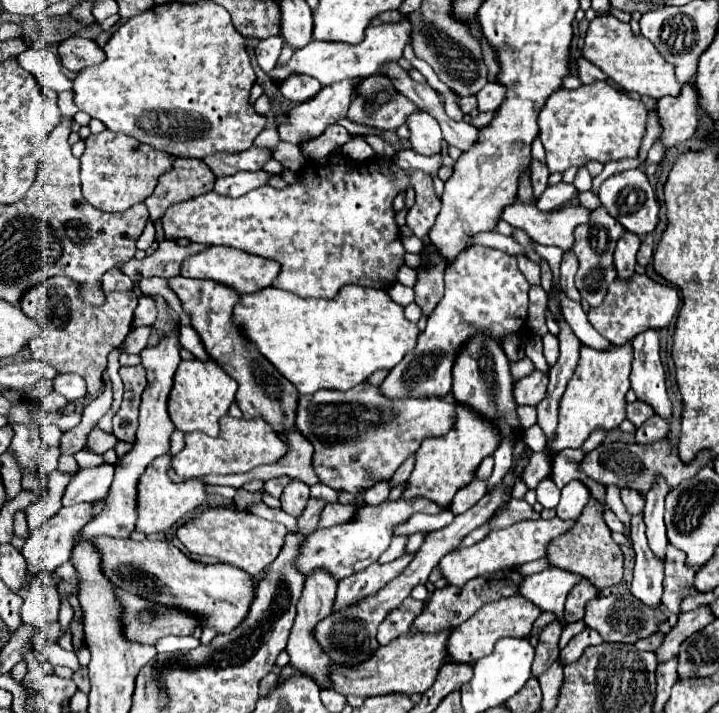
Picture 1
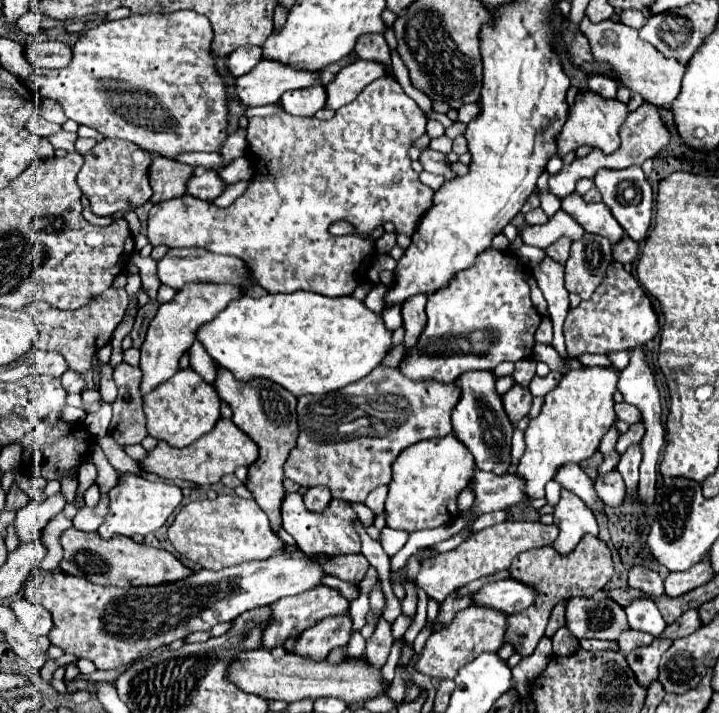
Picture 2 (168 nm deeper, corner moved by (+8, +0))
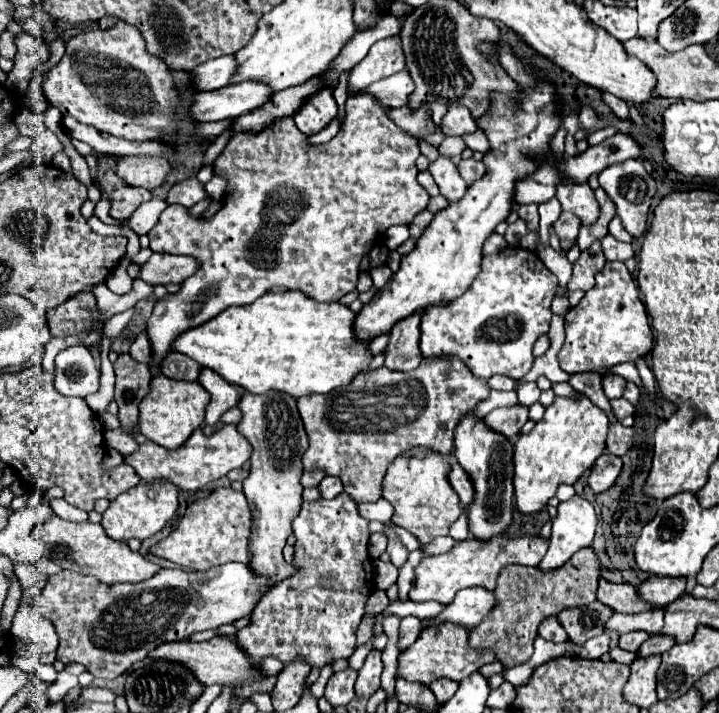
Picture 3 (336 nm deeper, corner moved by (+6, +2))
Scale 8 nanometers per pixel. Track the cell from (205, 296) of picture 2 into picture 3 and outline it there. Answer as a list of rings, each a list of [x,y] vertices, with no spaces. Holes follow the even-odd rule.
[[[354,94],[348,98],[346,102],[346,118],[344,118],[344,124],[342,124],[342,130],[328,142],[328,144],[322,144],[322,146],[310,146],[306,140],[306,136],[296,128],[294,120],[292,118],[284,118],[282,122],[278,124],[272,124],[268,130],[262,130],[260,134],[234,134],[230,138],[230,142],[226,144],[226,148],[222,150],[222,154],[216,158],[214,162],[214,174],[216,176],[222,176],[226,180],[226,192],[224,192],[224,202],[222,202],[222,208],[216,212],[214,218],[210,220],[202,220],[202,218],[192,218],[188,214],[188,210],[184,206],[168,206],[162,214],[160,214],[160,220],[158,224],[148,232],[148,238],[150,238],[150,248],[152,252],[162,252],[162,254],[182,254],[182,256],[192,256],[192,258],[198,258],[198,270],[190,276],[190,286],[188,288],[180,288],[178,294],[166,294],[160,302],[156,302],[154,306],[154,312],[148,320],[148,336],[150,336],[150,344],[152,344],[152,350],[154,350],[154,364],[152,364],[152,372],[156,374],[158,372],[158,364],[160,360],[166,356],[172,344],[172,340],[176,336],[180,336],[184,330],[188,328],[194,328],[198,324],[204,324],[208,322],[210,318],[214,318],[218,312],[230,308],[230,306],[242,306],[242,304],[252,304],[258,296],[266,294],[270,288],[274,286],[286,286],[290,290],[300,290],[304,292],[308,298],[316,300],[316,302],[338,302],[344,294],[356,290],[359,267],[362,258],[372,250],[372,246],[384,236],[384,232],[390,228],[390,226],[408,226],[412,224],[414,216],[422,210],[426,210],[428,206],[428,192],[418,184],[416,180],[416,174],[418,174],[418,168],[416,168],[416,158],[420,156],[420,150],[418,150],[418,142],[408,134],[404,132],[402,128],[398,128],[388,116],[386,116],[388,108],[382,108],[376,104],[376,100],[370,96],[370,94]]]

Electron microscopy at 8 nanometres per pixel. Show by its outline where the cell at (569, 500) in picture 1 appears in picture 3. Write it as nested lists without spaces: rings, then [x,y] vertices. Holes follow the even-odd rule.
[[[574,496],[566,502],[560,502],[558,516],[552,520],[550,546],[538,568],[548,572],[564,566],[572,554],[592,546],[594,530],[596,512],[588,500]]]

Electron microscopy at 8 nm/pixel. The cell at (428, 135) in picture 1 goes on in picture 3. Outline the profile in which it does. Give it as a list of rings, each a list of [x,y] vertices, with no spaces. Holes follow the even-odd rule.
[[[440,156],[436,162],[430,164],[428,172],[434,176],[434,180],[436,180],[438,188],[440,188],[440,194],[448,202],[456,202],[458,198],[462,198],[462,194],[466,194],[468,184],[460,178],[458,168],[448,158]]]

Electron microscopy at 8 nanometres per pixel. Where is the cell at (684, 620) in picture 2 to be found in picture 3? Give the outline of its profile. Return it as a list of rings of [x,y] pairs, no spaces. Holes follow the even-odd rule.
[[[650,636],[636,652],[636,658],[650,658],[654,654],[664,654],[674,646],[674,640],[670,636]]]

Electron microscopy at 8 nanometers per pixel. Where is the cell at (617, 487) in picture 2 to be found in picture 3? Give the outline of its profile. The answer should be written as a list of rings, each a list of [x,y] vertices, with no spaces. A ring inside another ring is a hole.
[[[602,454],[596,460],[596,464],[592,466],[590,476],[588,476],[588,484],[594,490],[594,494],[600,494],[600,492],[608,490],[616,482],[620,470],[622,470],[622,460],[618,456]]]

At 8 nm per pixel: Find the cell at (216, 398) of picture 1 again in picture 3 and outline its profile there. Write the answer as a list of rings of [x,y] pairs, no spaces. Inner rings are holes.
[[[162,374],[152,378],[148,396],[138,404],[140,416],[140,432],[154,444],[176,450],[180,448],[190,434],[204,422],[204,412],[210,402],[210,394],[198,384],[198,382],[182,382],[182,380],[170,380]]]

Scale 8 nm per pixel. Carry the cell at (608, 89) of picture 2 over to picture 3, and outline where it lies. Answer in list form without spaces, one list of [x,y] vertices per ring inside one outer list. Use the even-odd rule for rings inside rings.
[[[604,94],[604,102],[610,106],[610,110],[622,118],[622,120],[630,120],[630,114],[628,114],[628,104],[622,102],[620,98],[614,98],[612,94]]]

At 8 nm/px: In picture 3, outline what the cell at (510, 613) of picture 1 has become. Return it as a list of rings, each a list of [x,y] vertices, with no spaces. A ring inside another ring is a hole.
[[[440,624],[428,630],[422,630],[418,640],[400,652],[398,656],[398,670],[396,678],[404,678],[410,682],[418,682],[424,686],[430,686],[430,682],[438,678],[450,678],[460,682],[462,678],[470,676],[474,670],[478,670],[484,664],[494,662],[492,650],[474,650],[468,646],[468,630],[462,626],[452,624]]]

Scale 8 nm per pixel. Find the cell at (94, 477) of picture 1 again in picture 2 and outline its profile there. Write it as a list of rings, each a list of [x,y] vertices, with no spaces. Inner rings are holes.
[[[56,492],[40,502],[28,502],[16,516],[14,526],[18,532],[20,542],[32,542],[32,540],[40,540],[42,538],[42,530],[46,528],[46,524],[58,514],[62,512],[62,508],[66,506],[66,496],[62,492]]]

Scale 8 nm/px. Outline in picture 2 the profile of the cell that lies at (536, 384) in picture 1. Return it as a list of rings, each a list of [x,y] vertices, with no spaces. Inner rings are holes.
[[[514,384],[504,396],[502,396],[502,402],[504,402],[504,410],[508,414],[508,418],[512,422],[518,422],[520,418],[524,418],[532,406],[532,394],[526,386],[522,384]]]

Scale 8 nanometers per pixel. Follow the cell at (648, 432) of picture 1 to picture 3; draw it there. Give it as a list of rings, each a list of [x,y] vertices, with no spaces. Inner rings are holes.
[[[612,422],[606,438],[606,450],[614,456],[624,456],[632,446],[632,436],[634,436],[632,428],[622,426],[620,422]]]

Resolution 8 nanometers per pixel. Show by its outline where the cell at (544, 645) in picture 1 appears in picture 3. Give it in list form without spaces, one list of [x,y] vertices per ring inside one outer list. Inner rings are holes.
[[[592,548],[580,550],[560,570],[552,572],[542,572],[532,566],[506,566],[498,576],[498,586],[494,590],[494,612],[490,612],[478,626],[470,630],[470,646],[478,650],[494,650],[496,660],[502,662],[504,668],[526,662],[534,652],[532,644],[536,640],[540,622],[548,616],[560,614],[566,608],[578,608],[594,602],[598,578],[600,566]]]

